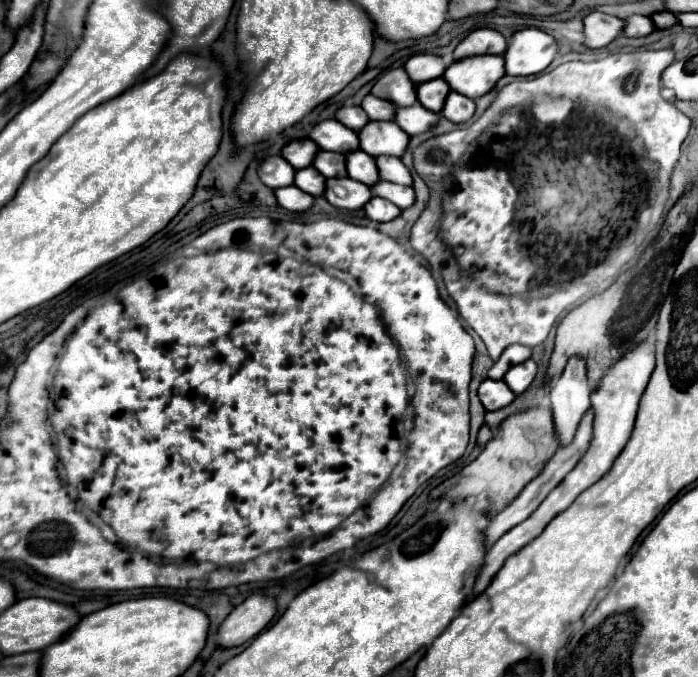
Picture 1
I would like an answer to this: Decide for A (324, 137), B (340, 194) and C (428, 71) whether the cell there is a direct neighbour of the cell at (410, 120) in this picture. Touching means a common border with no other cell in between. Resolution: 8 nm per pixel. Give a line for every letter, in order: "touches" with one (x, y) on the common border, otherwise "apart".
A: apart
B: apart
C: apart

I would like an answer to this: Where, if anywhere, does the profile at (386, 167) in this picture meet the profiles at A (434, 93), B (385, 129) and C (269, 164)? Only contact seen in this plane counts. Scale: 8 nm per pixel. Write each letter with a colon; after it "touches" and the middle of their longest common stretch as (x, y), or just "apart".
A: apart
B: touches (388, 155)
C: apart

